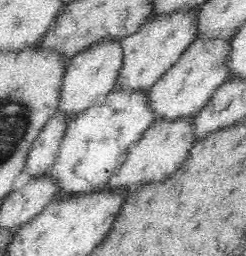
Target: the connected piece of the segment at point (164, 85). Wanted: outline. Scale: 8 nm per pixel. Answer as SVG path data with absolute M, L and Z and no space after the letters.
M195 39L182 52L176 63L147 92L147 109L156 121L178 121L193 117L200 111L214 90L226 82L225 55L230 47L230 39Z

